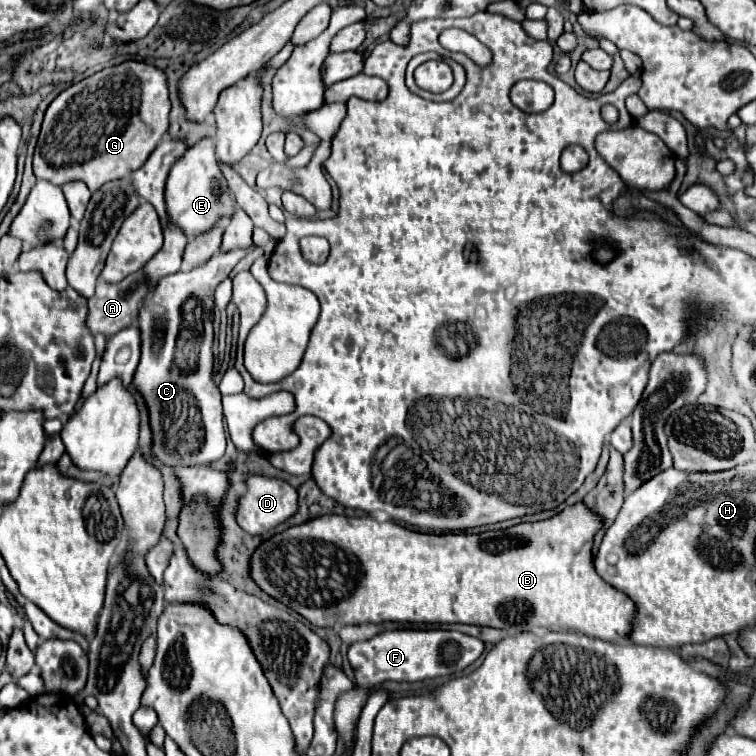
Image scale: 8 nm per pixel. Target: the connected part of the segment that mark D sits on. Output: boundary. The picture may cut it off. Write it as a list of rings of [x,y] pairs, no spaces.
[[[251,476],[247,480],[247,494],[239,498],[237,522],[251,536],[265,534],[265,532],[277,528],[279,524],[283,524],[287,518],[291,518],[299,510],[297,496],[299,496],[297,490],[291,484],[287,484],[285,480],[265,478],[265,476]]]

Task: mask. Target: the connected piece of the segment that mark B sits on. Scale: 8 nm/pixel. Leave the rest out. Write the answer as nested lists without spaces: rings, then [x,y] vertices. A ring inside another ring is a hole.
[[[583,502],[567,506],[559,514],[555,514],[553,518],[547,518],[547,520],[525,522],[525,524],[517,524],[507,530],[483,532],[483,534],[425,534],[425,532],[407,530],[395,522],[377,522],[369,516],[347,518],[347,516],[331,514],[331,516],[321,516],[321,518],[309,520],[301,526],[293,526],[293,528],[285,530],[283,534],[263,542],[263,546],[259,546],[251,558],[251,576],[257,586],[261,586],[267,594],[271,594],[275,600],[283,602],[285,606],[289,604],[295,612],[299,612],[303,618],[313,622],[313,626],[327,626],[335,620],[339,620],[341,624],[365,624],[365,622],[381,622],[381,620],[419,622],[419,624],[423,624],[423,622],[429,622],[429,624],[461,622],[461,624],[501,628],[501,630],[507,630],[509,636],[515,636],[519,632],[527,632],[533,628],[549,628],[549,626],[557,624],[557,626],[565,626],[569,630],[577,630],[579,634],[585,634],[585,636],[595,636],[595,638],[611,640],[611,642],[623,642],[623,640],[627,642],[629,634],[633,630],[635,604],[627,594],[623,594],[621,590],[617,590],[609,582],[605,582],[593,566],[593,536],[601,528],[603,528],[603,518],[597,512],[593,512],[591,508],[587,508]],[[331,614],[335,616],[335,620],[329,618]]]

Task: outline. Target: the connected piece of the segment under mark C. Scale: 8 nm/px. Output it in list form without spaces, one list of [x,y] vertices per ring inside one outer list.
[[[233,250],[215,254],[209,262],[189,270],[161,278],[153,296],[147,296],[143,310],[139,310],[141,332],[141,360],[135,370],[133,386],[143,396],[149,412],[149,428],[153,434],[151,456],[159,464],[169,466],[201,466],[219,460],[225,452],[224,416],[222,395],[213,382],[213,294],[215,288],[229,276],[233,266],[251,250]]]

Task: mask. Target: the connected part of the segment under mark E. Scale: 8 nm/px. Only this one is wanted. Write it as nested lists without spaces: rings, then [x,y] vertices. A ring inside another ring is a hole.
[[[209,138],[191,146],[187,154],[173,164],[165,184],[165,204],[167,222],[177,226],[185,236],[205,234],[221,220],[229,220],[235,214],[237,202],[231,200],[231,190],[221,174],[221,168],[217,168],[213,142]]]

